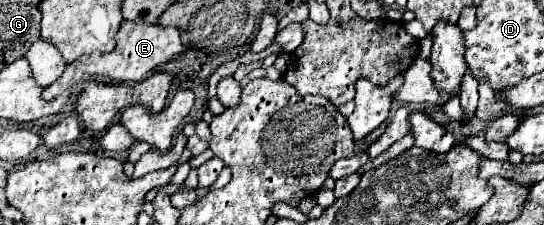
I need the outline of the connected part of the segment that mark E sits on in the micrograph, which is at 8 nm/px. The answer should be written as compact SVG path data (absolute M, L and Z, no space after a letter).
M123 22L121 28L119 28L119 32L115 34L115 40L117 40L117 48L113 52L107 52L107 54L101 54L101 52L97 52L97 54L85 54L85 56L73 60L65 68L63 76L57 82L53 82L51 86L45 88L43 98L45 100L57 98L57 94L73 88L81 80L87 80L87 78L93 78L93 76L97 76L97 80L101 78L101 82L107 82L107 84L145 80L159 66L177 60L187 50L183 46L183 42L181 42L181 32L177 28L173 28L173 26L163 28L163 26L157 26L157 24Z

